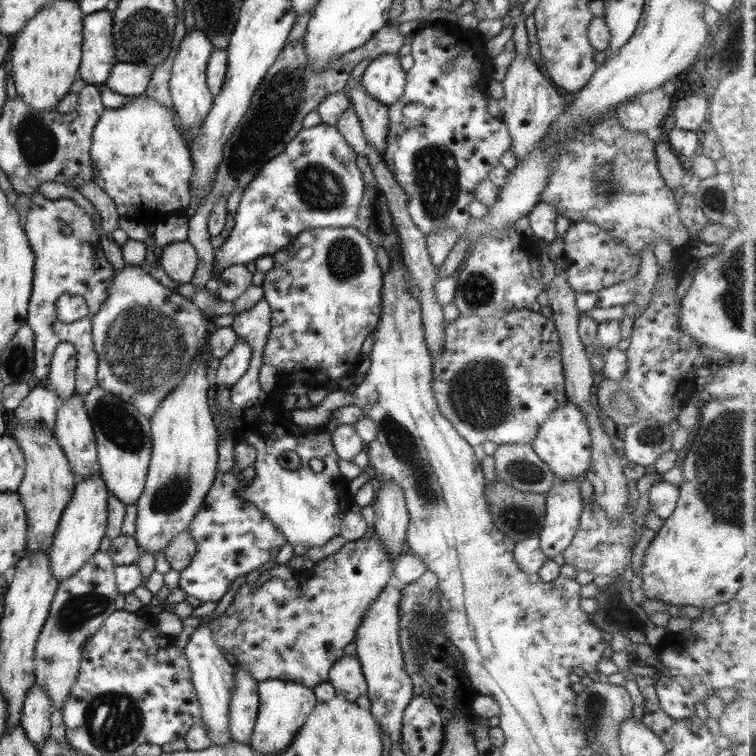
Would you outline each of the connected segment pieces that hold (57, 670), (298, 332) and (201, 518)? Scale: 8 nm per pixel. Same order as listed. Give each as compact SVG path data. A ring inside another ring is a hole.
M98 550L73 576L58 584L54 597L50 602L48 617L41 627L38 639L35 641L33 668L34 684L47 695L52 711L53 708L61 711L69 696L69 691L72 689L78 675L84 643L91 638L92 634L95 634L95 631L103 624L108 614L114 611L113 604L120 592L117 590L113 570L114 564L109 555Z
M354 225L345 228L318 228L307 229L301 231L289 244L279 249L275 254L272 254L272 267L264 272L264 280L261 283L263 292L262 299L269 306L270 309L270 322L271 330L267 334L267 342L265 342L265 348L262 350L263 356L261 361L265 365L272 366L278 373L279 381L281 384L299 385L303 384L307 388L325 388L329 393L330 390L339 389L339 382L343 376L355 374L355 369L359 364L361 352L361 345L363 341L375 331L377 323L379 323L379 317L381 317L381 296L380 290L382 287L381 269L375 262L375 252L371 247L370 240L363 234L361 234ZM301 248L309 248L311 250L311 256L303 261L297 261L295 259L295 252L301 250Z
M231 470L227 472L216 471L211 488L207 491L207 494L203 499L203 504L199 507L195 516L193 516L191 522L187 525L186 530L193 539L193 542L196 544L196 551L190 558L189 564L181 572L179 572L178 586L181 590L183 590L183 592L185 592L186 596L193 596L193 598L197 598L201 604L204 602L218 602L221 596L227 592L229 585L233 583L236 578L239 578L240 576L245 578L245 576L250 572L253 572L253 570L257 570L260 566L264 566L265 562L269 560L269 548L271 548L271 546L279 546L280 548L280 546L286 542L284 536L275 528L275 526L273 526L273 523L263 514L263 512L261 512L255 505L248 506L247 502L235 494L235 489L237 487L246 491L248 485L249 482L244 483L241 480L241 477L239 475L235 476L235 474L231 473Z

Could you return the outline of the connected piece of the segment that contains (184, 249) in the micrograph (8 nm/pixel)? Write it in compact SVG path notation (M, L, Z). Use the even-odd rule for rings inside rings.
M173 242L164 246L157 257L165 274L176 283L189 283L196 269L196 250L187 242Z

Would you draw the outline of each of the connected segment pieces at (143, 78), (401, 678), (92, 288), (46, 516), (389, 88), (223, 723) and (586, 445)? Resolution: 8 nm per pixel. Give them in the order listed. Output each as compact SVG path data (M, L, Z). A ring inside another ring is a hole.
M116 61L105 86L124 98L144 95L152 70L152 66Z
M393 580L388 582L376 594L376 597L369 603L360 618L359 624L355 627L355 636L352 643L355 645L355 654L359 661L362 675L366 680L366 695L370 702L370 714L377 722L381 732L386 732L391 741L397 741L400 746L400 730L402 723L402 712L409 704L412 696L412 684L407 673L402 669L402 650L398 645L398 602L400 601L400 586Z
M36 192L30 196L30 207L24 211L26 234L29 248L34 254L33 276L31 294L28 302L26 324L34 337L34 356L33 356L33 377L34 382L43 382L50 370L50 363L54 349L60 343L69 343L75 348L76 372L74 376L74 392L77 394L87 394L96 385L97 353L93 350L91 339L91 317L99 311L103 300L107 299L107 287L114 275L114 269L105 259L103 250L100 248L99 235L95 233L91 218L87 216L71 199L46 199L41 193ZM69 224L72 231L69 235L62 235L59 229L61 226ZM67 293L71 296L79 296L85 300L85 305L89 315L79 318L71 324L65 324L57 320L55 314L55 300L59 296Z
M18 422L13 426L11 438L21 449L25 461L24 475L15 493L24 506L26 516L24 556L30 556L50 548L61 513L71 500L76 481L67 459L55 441L53 430L45 431L41 426Z
M380 54L366 65L365 70L359 81L361 88L369 97L375 99L379 103L389 107L393 105L403 94L405 84L405 72L399 66L397 54Z
M204 619L198 627L189 635L184 642L184 655L191 673L191 682L195 687L197 700L201 705L203 730L207 729L211 745L224 745L233 741L228 733L227 707L232 689L232 668L227 663L220 648L214 643L210 628L209 619Z
M566 402L565 406L558 406L539 427L531 448L559 482L583 478L590 467L591 437L582 410L570 402Z

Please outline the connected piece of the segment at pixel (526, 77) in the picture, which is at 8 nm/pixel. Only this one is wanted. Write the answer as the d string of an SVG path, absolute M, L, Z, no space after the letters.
M515 52L500 83L503 87L503 115L499 120L507 127L510 136L509 149L519 160L531 150L536 140L544 136L548 124L565 110L568 105L567 96L544 77L529 57Z

